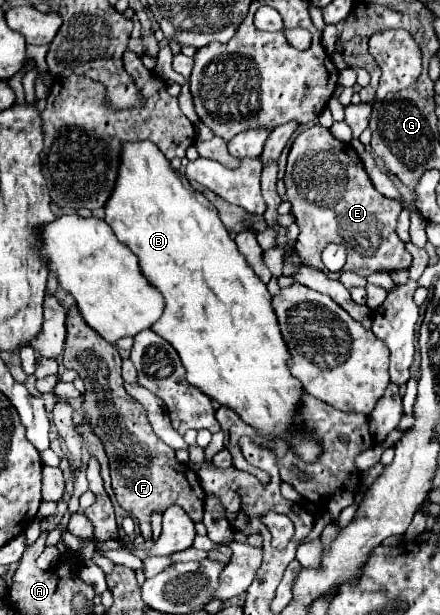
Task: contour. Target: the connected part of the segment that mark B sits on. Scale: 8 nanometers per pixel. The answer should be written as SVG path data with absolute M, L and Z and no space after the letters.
M151 141L125 143L117 187L105 205L105 221L111 225L117 239L139 257L141 271L145 271L145 277L165 297L165 311L151 329L175 347L185 367L187 381L221 407L235 411L247 425L255 427L261 437L279 437L305 463L315 463L323 449L315 437L311 439L311 435L297 425L303 383L295 379L287 367L289 351L279 331L271 295L239 253L207 197L195 191L187 177L175 173L165 155Z

